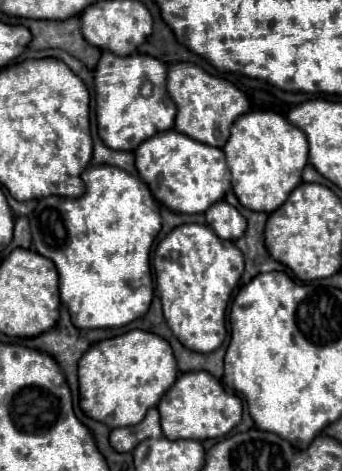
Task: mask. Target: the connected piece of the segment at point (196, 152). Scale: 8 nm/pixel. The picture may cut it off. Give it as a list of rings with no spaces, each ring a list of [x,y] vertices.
[[[168,130],[152,136],[136,148],[136,168],[152,194],[168,208],[180,214],[206,212],[214,202],[220,202],[230,190],[230,174],[224,152],[220,148],[196,142],[186,134]]]

